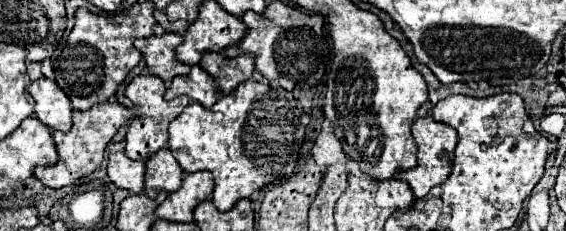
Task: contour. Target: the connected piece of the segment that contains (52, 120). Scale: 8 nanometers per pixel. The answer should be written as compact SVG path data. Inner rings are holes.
M40 78L30 82L28 92L36 100L36 118L52 130L68 132L72 128L72 104L54 80Z

